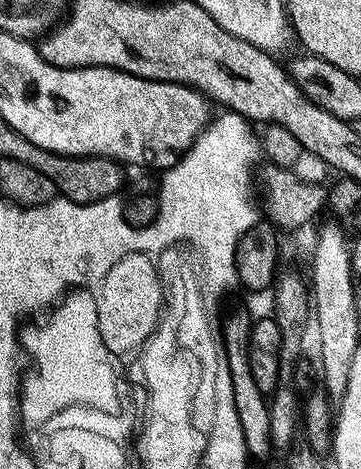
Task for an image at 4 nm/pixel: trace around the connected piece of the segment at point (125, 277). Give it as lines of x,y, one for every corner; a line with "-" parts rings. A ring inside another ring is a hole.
129,257
119,260
116,267
104,277
100,286
101,293
99,292
101,339
106,349
116,357
127,354
129,347
143,347
158,324
156,314
161,309
161,297
158,297
159,293
161,295
161,283
158,276
131,275
131,262

